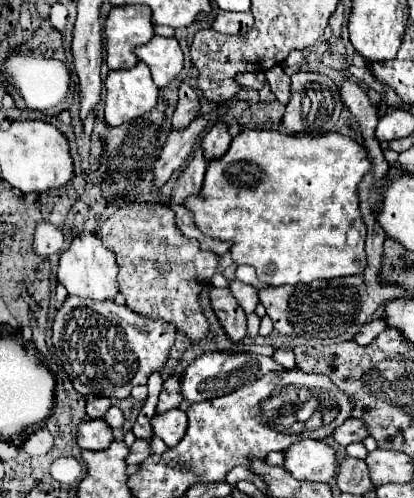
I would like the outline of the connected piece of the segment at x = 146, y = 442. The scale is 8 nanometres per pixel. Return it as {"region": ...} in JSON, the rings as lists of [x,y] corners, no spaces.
{"region":[[[137,439],[129,451],[131,453],[127,457],[127,463],[141,465],[151,455],[151,439]]]}

